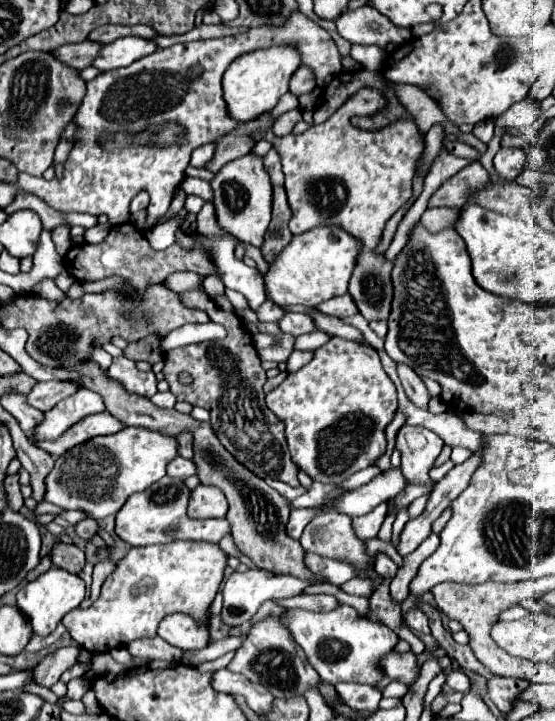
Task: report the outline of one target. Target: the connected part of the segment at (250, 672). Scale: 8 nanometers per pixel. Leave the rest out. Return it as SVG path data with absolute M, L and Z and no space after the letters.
M269 616L267 620L251 626L249 638L235 652L235 658L231 660L227 670L239 672L251 682L263 684L275 698L303 696L307 690L319 690L321 682L319 674L315 674L315 668L307 662L307 656L303 654L303 650L299 650L299 644L291 638L277 616Z

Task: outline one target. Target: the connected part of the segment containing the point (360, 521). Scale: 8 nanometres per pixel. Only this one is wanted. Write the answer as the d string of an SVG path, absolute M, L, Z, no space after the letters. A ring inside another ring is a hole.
M387 502L379 504L373 512L365 514L361 518L353 518L353 526L355 526L355 532L359 534L359 538L363 538L363 540L375 538L385 516L387 516Z

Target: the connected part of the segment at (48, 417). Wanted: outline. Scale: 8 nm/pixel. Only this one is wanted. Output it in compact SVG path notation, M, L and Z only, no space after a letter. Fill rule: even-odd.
M81 388L79 392L61 400L55 408L45 412L43 422L39 422L39 426L35 426L29 442L33 446L37 446L39 442L45 442L45 440L57 440L59 434L63 434L63 430L69 430L71 426L75 426L75 422L83 420L85 416L103 412L103 410L105 410L103 398L99 398L99 394L95 394L93 390Z

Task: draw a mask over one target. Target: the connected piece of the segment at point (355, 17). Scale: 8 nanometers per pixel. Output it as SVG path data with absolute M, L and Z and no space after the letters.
M359 6L345 10L337 20L339 34L351 44L375 44L387 54L387 44L401 44L411 40L411 28L399 28L379 14L373 6Z

